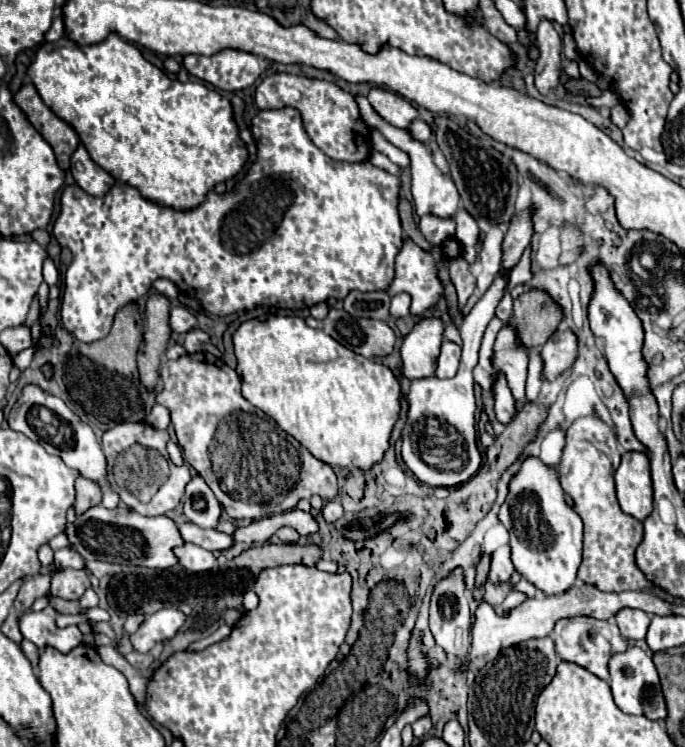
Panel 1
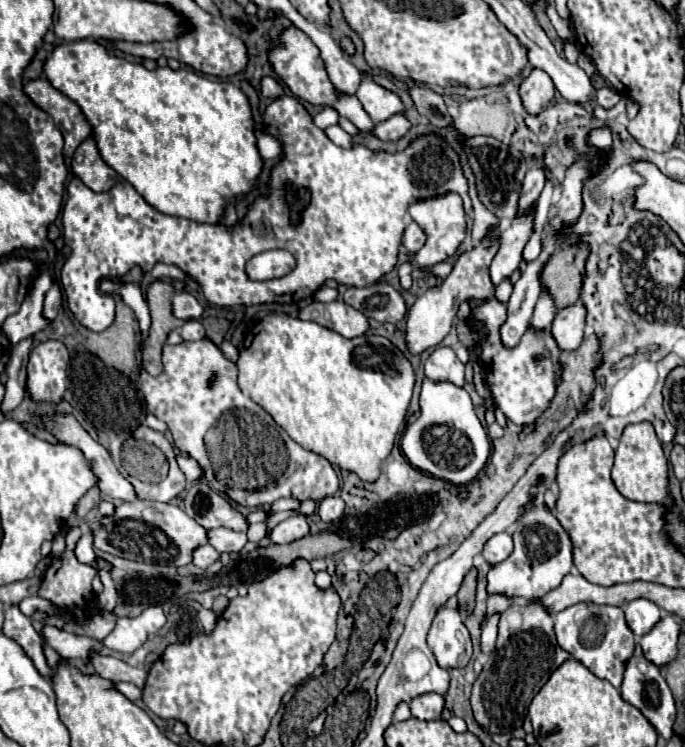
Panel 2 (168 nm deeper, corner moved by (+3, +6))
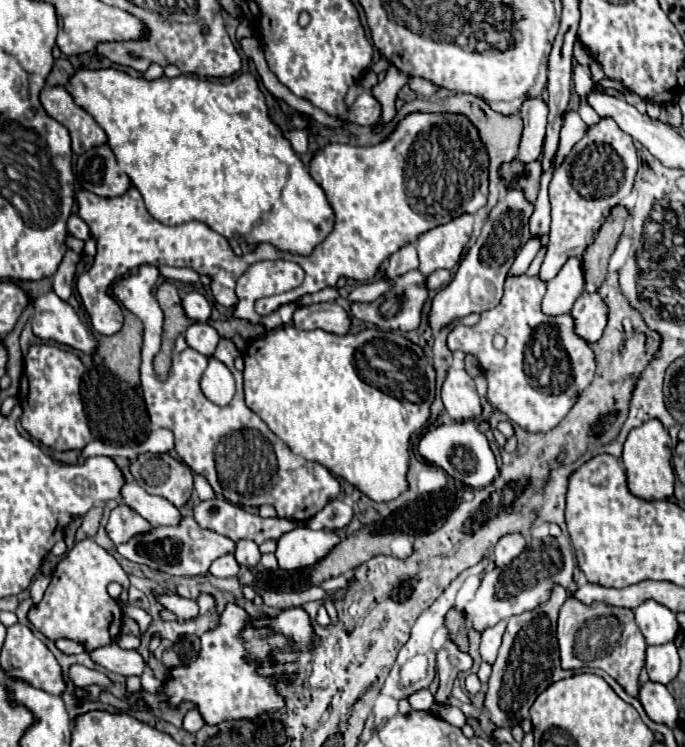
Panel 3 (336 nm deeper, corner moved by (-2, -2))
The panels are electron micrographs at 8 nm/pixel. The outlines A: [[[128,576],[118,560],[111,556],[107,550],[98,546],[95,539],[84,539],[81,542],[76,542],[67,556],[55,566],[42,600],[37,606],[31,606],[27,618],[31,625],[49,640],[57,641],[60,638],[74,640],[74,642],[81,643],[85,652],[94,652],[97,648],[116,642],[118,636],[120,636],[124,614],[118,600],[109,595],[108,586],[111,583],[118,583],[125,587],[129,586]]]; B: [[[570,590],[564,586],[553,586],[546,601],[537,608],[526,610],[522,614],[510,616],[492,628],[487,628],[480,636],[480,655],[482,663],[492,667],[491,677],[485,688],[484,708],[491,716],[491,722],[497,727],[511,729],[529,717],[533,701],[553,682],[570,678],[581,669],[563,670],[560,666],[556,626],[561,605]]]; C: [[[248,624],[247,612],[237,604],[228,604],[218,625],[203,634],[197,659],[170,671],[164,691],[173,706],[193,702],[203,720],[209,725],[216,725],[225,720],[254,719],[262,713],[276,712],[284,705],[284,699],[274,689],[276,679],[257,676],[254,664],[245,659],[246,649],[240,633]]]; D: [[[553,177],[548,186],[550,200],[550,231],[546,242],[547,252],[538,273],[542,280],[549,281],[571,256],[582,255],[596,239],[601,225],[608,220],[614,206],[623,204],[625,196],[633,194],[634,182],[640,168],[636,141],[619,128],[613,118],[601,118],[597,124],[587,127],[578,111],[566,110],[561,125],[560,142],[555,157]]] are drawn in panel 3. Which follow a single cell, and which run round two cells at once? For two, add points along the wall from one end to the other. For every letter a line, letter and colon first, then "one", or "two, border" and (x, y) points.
A: one
B: two, border (506, 621), (499, 649), (494, 662), (490, 665)
C: one
D: two, border (588, 127), (571, 148), (555, 167)

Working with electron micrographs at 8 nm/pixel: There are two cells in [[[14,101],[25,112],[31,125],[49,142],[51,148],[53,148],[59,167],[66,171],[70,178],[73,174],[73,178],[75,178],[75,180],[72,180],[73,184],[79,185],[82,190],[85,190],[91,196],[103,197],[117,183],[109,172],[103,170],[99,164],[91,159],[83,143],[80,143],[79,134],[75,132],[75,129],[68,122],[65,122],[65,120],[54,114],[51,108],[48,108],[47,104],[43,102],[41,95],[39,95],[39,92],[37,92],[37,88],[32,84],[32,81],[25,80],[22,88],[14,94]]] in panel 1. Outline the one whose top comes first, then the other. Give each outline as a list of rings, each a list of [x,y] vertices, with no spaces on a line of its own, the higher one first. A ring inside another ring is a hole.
[[[25,80],[22,88],[14,94],[14,101],[25,112],[31,125],[49,142],[59,167],[68,173],[71,155],[80,144],[79,134],[48,108],[32,81]]]
[[[80,143],[74,154],[71,155],[68,174],[70,178],[73,174],[73,178],[75,178],[72,180],[73,184],[79,185],[87,194],[96,197],[105,196],[117,183],[109,172],[103,170],[99,164],[91,159],[83,143]]]

